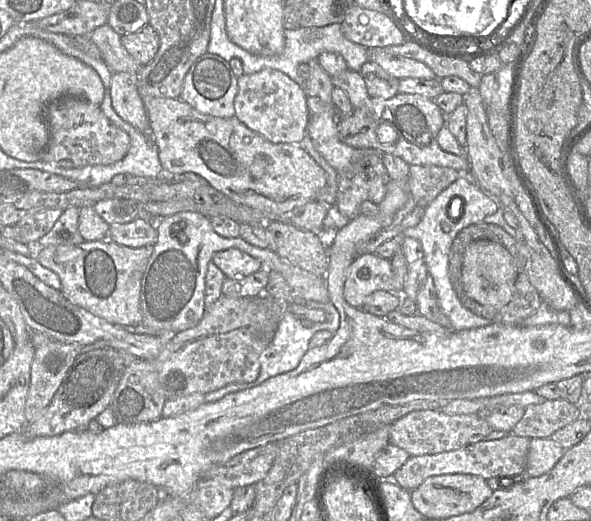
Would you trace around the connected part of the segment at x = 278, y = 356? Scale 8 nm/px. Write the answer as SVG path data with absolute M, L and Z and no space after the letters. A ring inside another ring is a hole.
M329 301L329 306L325 309L321 309L326 312L327 319L322 323L314 323L309 325L304 325L303 321L298 319L288 308L281 319L278 329L271 343L266 347L266 349L260 354L260 374L258 378L249 383L237 382L228 384L218 390L208 392L204 394L206 402L215 402L223 398L225 395L241 390L250 389L256 387L266 381L267 379L283 374L295 369L307 350L309 349L309 342L312 337L321 330L328 330L335 334L339 328L339 313L334 307L334 305Z

